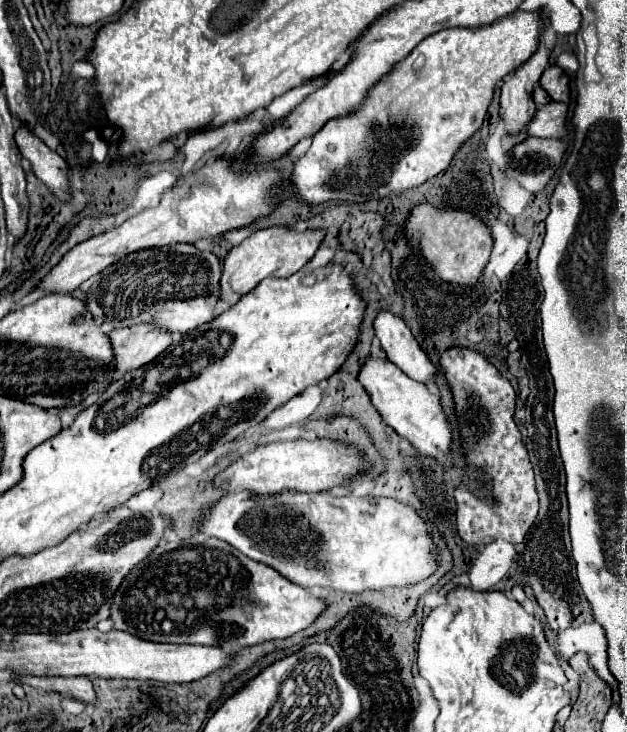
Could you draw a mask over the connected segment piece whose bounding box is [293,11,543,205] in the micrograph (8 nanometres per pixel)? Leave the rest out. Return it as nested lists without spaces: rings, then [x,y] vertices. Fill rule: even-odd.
[[[515,11],[493,25],[477,29],[443,29],[423,39],[377,85],[373,85],[373,89],[369,89],[365,101],[351,115],[327,121],[315,135],[311,149],[295,163],[293,173],[293,185],[303,201],[309,205],[325,201],[377,201],[391,193],[419,187],[437,173],[445,171],[463,143],[481,129],[497,83],[537,51],[541,33],[541,11]]]

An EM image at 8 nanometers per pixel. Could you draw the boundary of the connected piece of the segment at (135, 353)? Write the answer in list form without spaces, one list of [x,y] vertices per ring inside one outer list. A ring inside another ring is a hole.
[[[153,323],[113,329],[109,337],[115,349],[117,373],[127,373],[149,365],[173,343],[171,333]]]

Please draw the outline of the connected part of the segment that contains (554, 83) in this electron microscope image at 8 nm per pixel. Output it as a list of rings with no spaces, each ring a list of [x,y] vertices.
[[[557,65],[547,67],[539,83],[553,97],[553,101],[569,103],[569,97],[571,97],[571,91],[569,91],[569,75],[563,73],[561,67],[557,67]]]

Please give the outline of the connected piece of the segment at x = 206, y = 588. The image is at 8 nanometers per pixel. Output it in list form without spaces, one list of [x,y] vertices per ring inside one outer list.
[[[205,537],[201,541],[167,541],[139,563],[123,585],[117,589],[111,605],[111,619],[115,629],[127,631],[139,639],[151,639],[159,643],[189,643],[189,645],[217,645],[225,649],[243,649],[271,639],[287,639],[307,629],[323,611],[325,601],[315,597],[309,589],[303,589],[289,579],[283,579],[275,569],[257,563],[239,553],[229,543]]]

